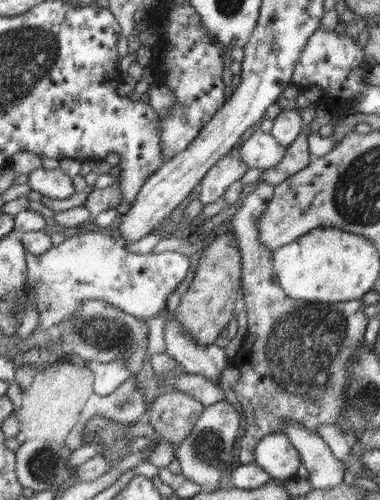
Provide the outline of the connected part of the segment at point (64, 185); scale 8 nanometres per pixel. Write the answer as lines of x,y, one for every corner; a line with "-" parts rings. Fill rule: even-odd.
39,167
29,173
29,186
34,191
52,199
66,199
74,192
72,178
60,168
45,169

